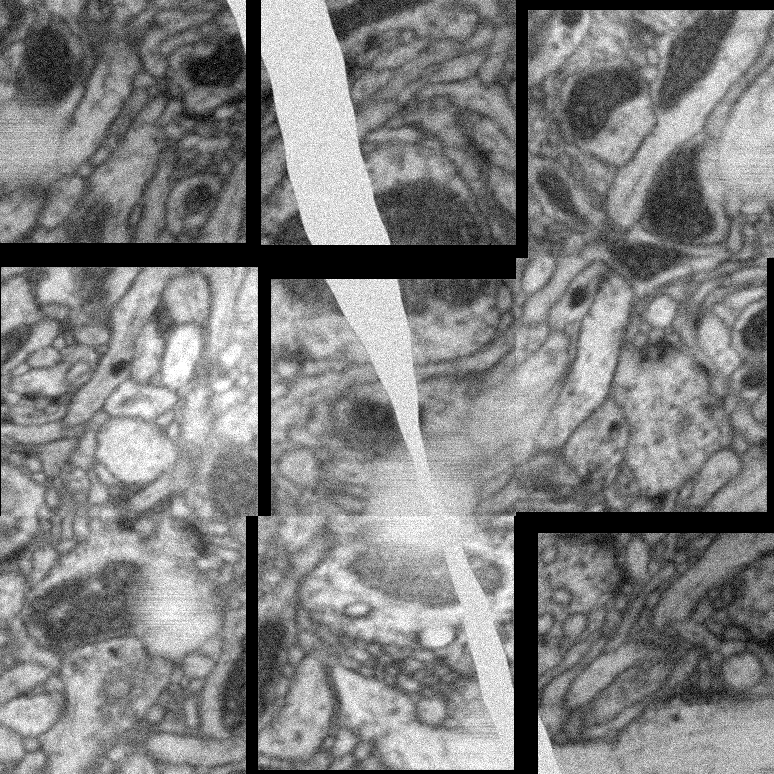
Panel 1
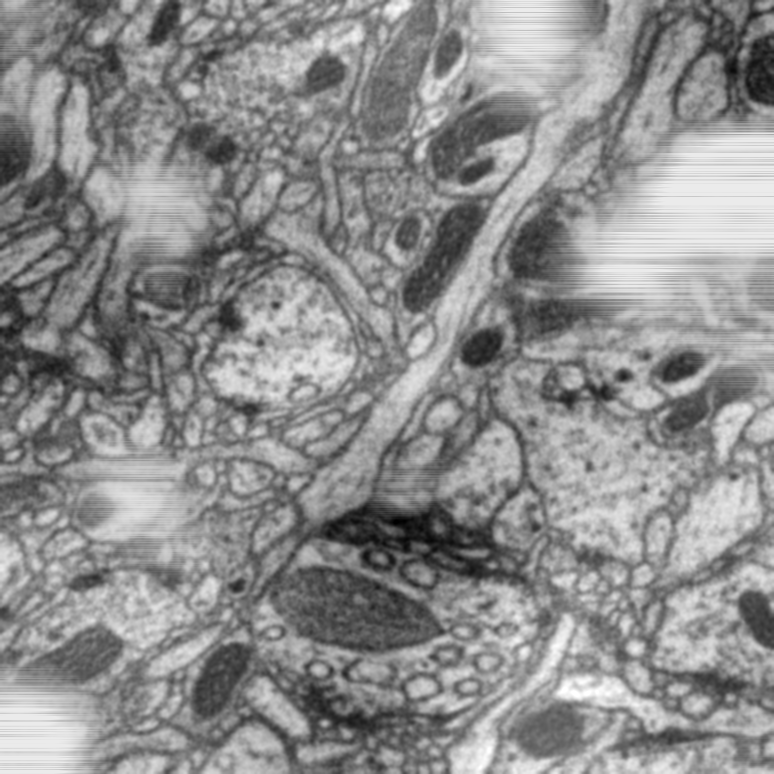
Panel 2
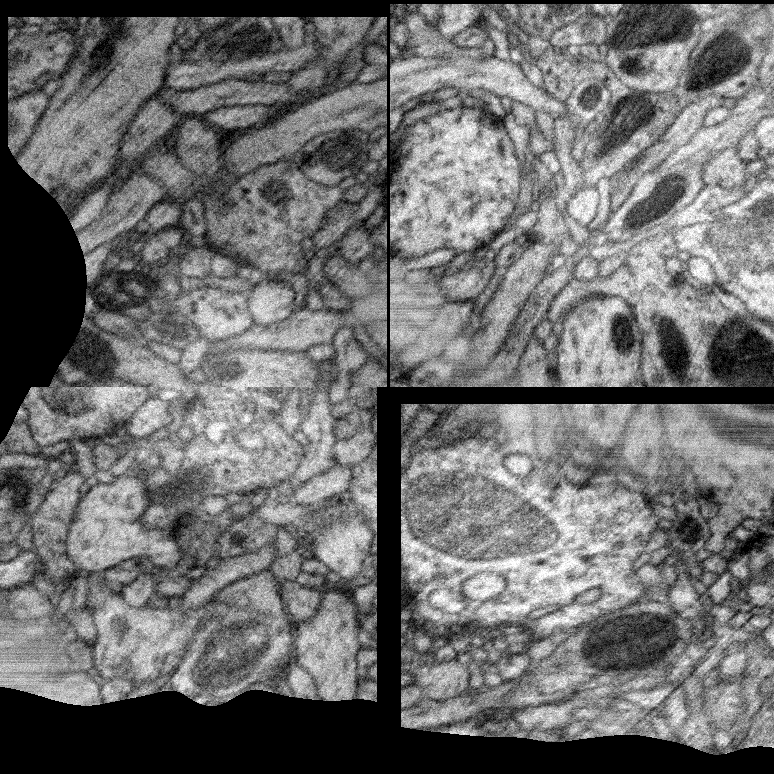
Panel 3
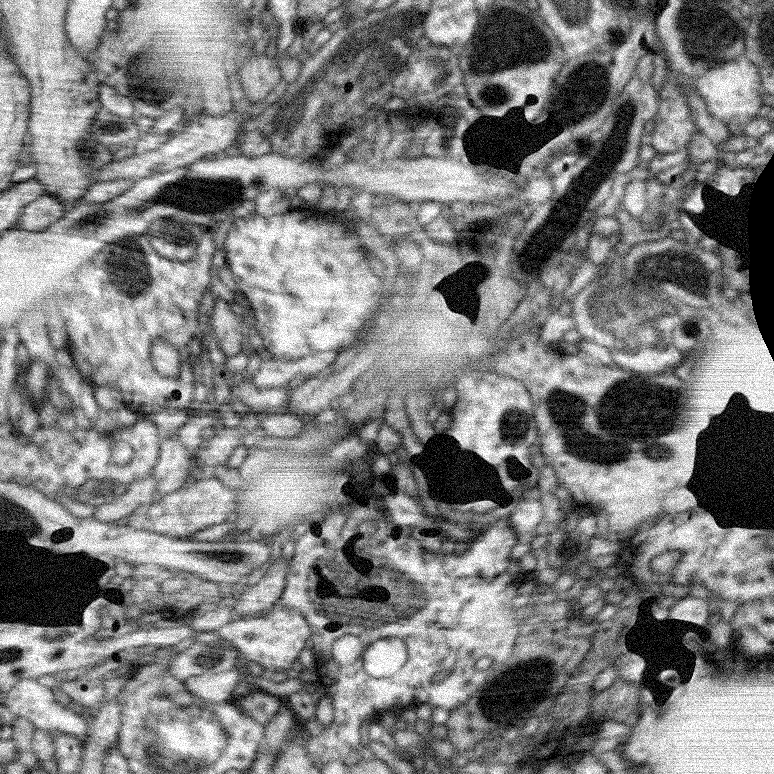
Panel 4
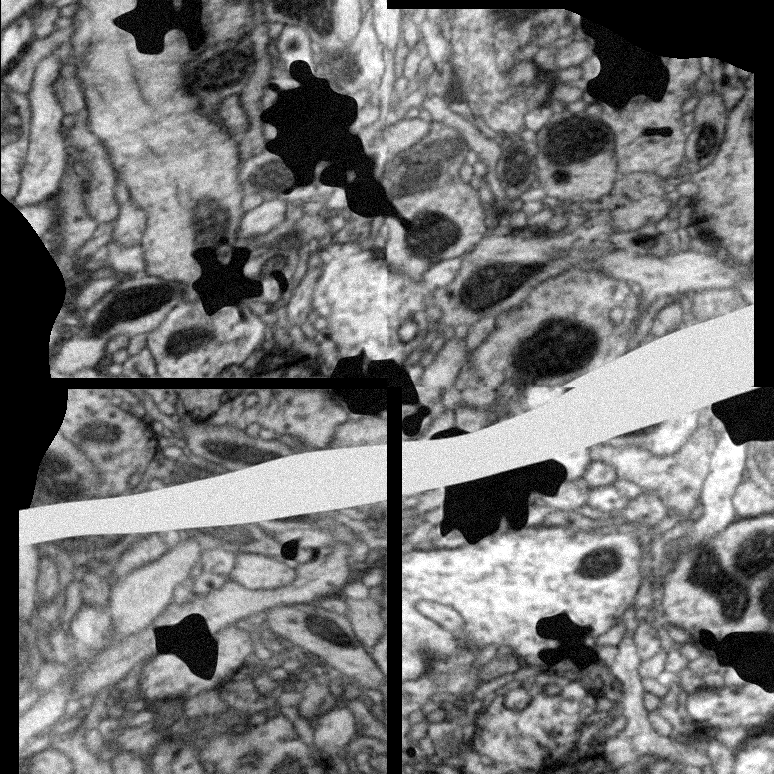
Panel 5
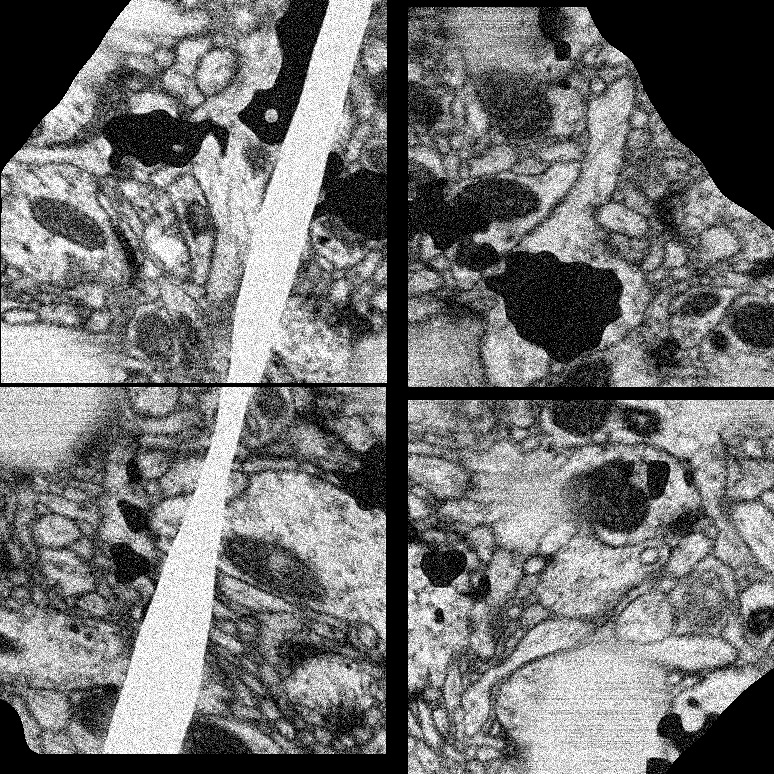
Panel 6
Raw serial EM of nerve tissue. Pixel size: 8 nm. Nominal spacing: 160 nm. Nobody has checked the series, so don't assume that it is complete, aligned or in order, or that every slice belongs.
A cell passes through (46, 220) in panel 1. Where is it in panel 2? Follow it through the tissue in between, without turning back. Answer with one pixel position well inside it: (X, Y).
(62, 259)

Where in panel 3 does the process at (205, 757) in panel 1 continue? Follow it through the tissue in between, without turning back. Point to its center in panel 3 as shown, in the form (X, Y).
(328, 645)

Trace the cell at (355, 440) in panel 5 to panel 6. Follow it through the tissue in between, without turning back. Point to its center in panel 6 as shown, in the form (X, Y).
(443, 480)

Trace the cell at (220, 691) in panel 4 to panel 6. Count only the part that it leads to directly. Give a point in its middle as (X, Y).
(54, 532)

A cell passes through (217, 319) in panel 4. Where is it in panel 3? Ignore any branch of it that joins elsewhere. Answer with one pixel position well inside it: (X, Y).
(356, 246)

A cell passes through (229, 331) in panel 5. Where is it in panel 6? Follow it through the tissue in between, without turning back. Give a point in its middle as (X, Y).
(196, 221)

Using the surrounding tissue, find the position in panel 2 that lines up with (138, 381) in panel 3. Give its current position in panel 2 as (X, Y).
(12, 544)

